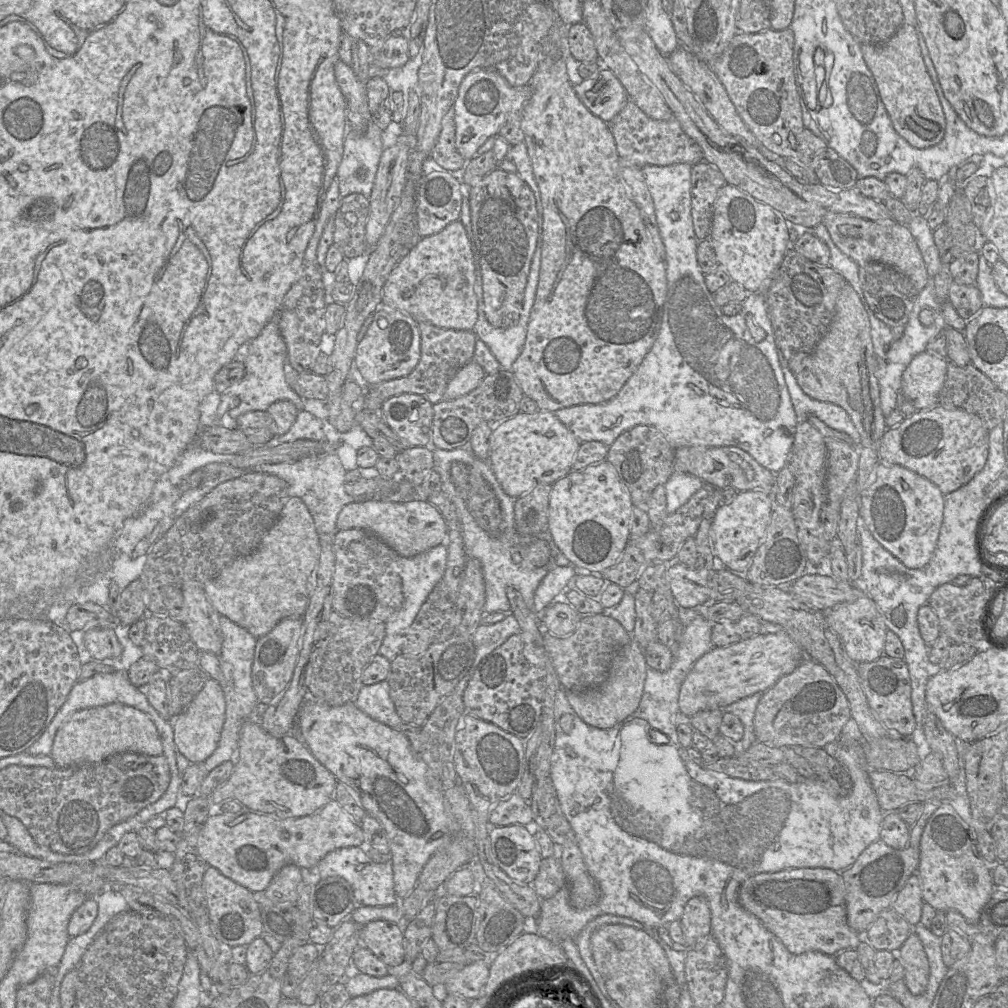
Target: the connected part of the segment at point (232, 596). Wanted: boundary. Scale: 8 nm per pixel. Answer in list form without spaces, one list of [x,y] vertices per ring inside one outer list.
[[[291,497],[257,550],[223,568],[216,577],[203,586],[204,592],[220,615],[226,616],[254,637],[260,638],[286,618],[303,618],[310,599],[311,576],[317,567],[320,551],[320,539],[312,515],[300,498]]]

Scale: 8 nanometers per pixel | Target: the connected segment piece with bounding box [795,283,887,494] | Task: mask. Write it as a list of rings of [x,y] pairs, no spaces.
[[[846,283],[836,301],[835,315],[828,331],[817,346],[801,363],[801,370],[795,374],[801,389],[811,398],[829,402],[842,407],[851,418],[859,435],[858,446],[859,465],[855,478],[857,491],[864,489],[868,477],[873,469],[880,463],[880,442],[887,430],[886,417],[881,409],[880,387],[877,379],[877,358],[871,338],[871,325],[868,314],[853,287]]]

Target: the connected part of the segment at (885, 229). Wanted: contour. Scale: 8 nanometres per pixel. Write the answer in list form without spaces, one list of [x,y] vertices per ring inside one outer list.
[[[829,214],[823,223],[842,253],[853,259],[858,266],[879,262],[895,267],[905,274],[921,291],[928,282],[928,273],[919,247],[906,225],[894,219],[869,220],[854,215]]]

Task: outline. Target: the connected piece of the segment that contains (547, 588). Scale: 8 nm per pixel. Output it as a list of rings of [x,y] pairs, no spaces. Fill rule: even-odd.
[[[572,565],[550,570],[535,591],[532,611],[544,612],[557,596],[561,597],[568,587],[572,587],[571,580],[575,575],[576,571]]]

